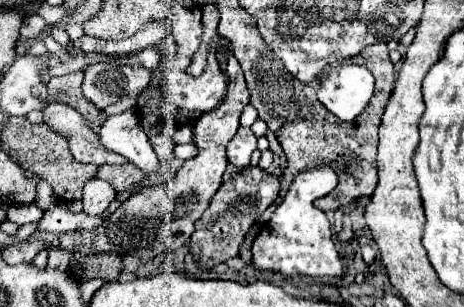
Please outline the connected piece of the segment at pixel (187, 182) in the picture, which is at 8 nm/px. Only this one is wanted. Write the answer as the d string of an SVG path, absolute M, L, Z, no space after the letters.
M228 56L226 72L228 72L228 84L244 84L244 92L228 90L228 98L216 110L202 114L196 120L192 142L198 154L180 166L172 184L168 184L164 190L160 188L154 190L154 186L142 186L128 200L124 200L118 210L114 210L108 218L104 218L100 226L92 230L34 232L32 236L40 238L46 244L46 248L58 246L58 248L66 248L68 252L82 252L82 254L98 254L98 252L114 252L120 256L130 254L142 260L154 258L156 254L162 254L162 252L174 252L180 246L184 246L194 232L194 222L202 216L210 198L222 184L222 174L228 166L226 146L230 138L234 138L240 126L240 114L244 106L250 102L242 66L234 56Z

